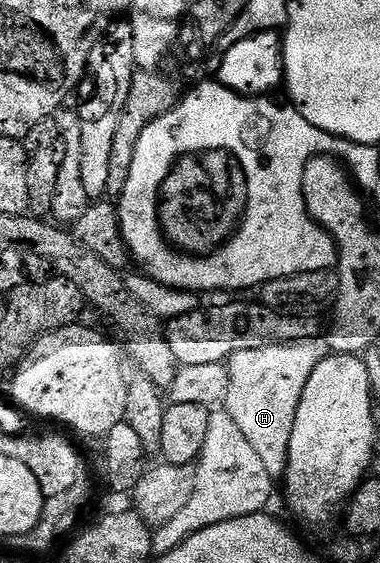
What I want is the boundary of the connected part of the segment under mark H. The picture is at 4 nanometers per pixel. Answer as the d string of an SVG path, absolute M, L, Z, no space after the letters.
M309 340L254 348L250 352L238 352L226 363L230 380L226 413L238 424L242 436L254 444L254 452L258 452L273 480L283 479L288 467L290 436L294 433L298 404L302 392L306 392L310 372L314 372L321 360L321 355L316 354L316 344Z

